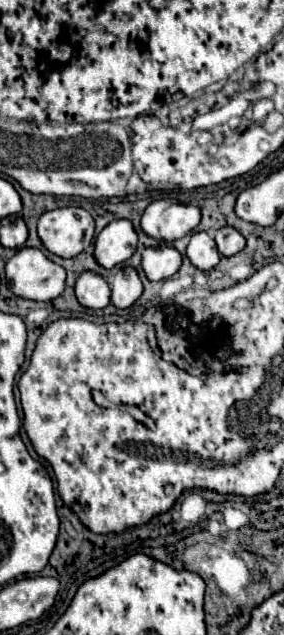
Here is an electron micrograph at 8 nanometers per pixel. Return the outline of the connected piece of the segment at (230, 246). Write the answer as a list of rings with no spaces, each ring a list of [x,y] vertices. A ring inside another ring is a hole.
[[[223,226],[217,230],[215,234],[215,242],[217,242],[217,248],[223,256],[233,256],[237,252],[241,252],[245,248],[245,238],[241,232],[237,232],[235,228],[231,226]]]

